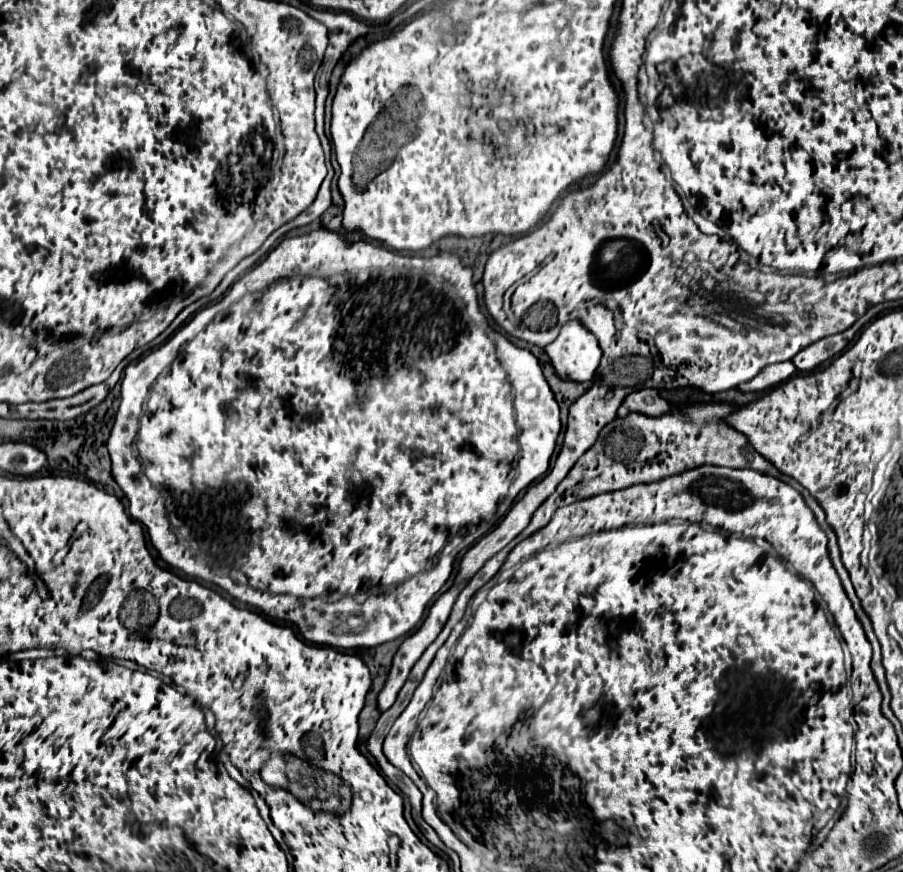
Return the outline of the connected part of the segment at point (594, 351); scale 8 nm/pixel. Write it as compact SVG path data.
M568 321L554 343L544 349L560 377L572 381L590 381L600 367L602 349L596 335L584 329L582 321Z

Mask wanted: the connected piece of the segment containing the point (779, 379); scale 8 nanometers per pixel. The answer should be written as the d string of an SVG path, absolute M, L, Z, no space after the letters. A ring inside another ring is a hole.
M784 361L784 363L774 363L764 367L754 379L750 379L748 383L738 385L738 389L742 391L764 391L764 389L772 389L780 383L784 383L790 375L796 373L796 367L792 361Z

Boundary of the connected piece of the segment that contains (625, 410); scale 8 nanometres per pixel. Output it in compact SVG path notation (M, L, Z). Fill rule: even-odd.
M638 389L638 391L632 391L620 405L618 409L618 417L626 417L628 413L646 413L646 415L662 415L670 409L668 401L664 401L656 389Z

